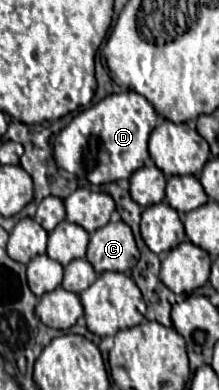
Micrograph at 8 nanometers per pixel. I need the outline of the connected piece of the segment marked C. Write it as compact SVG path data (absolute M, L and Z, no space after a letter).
M112 219L104 227L90 235L86 259L92 263L96 273L120 271L128 273L140 259L132 229L120 219Z

